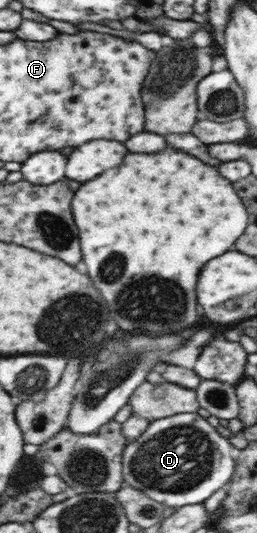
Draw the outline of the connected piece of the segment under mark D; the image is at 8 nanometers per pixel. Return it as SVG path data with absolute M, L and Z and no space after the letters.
M194 412L149 422L142 435L126 443L126 459L122 459L121 466L126 467L124 485L137 489L164 506L179 508L203 503L214 491L218 491L230 479L234 471L234 459L230 457L230 443L212 429L208 420Z

